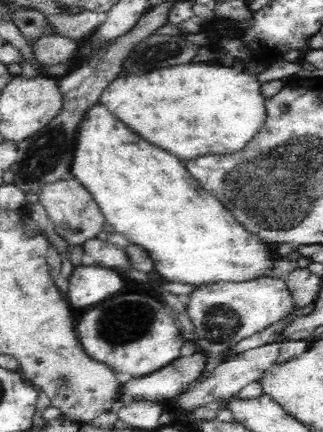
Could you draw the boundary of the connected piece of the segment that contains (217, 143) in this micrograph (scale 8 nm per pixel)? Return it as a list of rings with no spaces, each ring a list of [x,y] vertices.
[[[190,62],[168,67],[156,67],[150,71],[120,71],[100,93],[98,103],[106,107],[112,115],[124,121],[132,131],[146,141],[189,160],[202,155],[224,155],[242,149],[266,119],[265,98],[254,74],[242,64],[222,66],[206,62]]]

